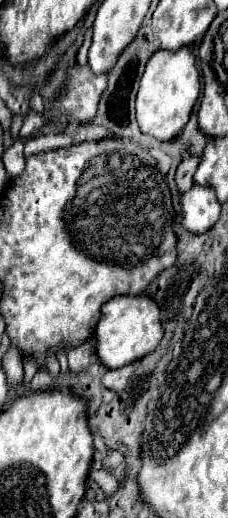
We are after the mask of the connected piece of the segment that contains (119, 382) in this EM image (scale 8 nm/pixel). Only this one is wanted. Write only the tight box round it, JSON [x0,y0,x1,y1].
[102,364,134,392]

